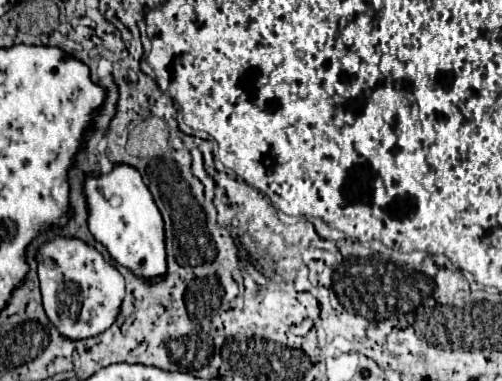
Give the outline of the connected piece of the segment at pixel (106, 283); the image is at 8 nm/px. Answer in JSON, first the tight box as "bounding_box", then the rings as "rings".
{"bounding_box":[36,235,124,339],"rings":[[[56,235],[38,247],[36,263],[44,311],[62,335],[68,339],[84,339],[106,331],[114,323],[124,299],[124,277],[92,245],[78,237]]]}

